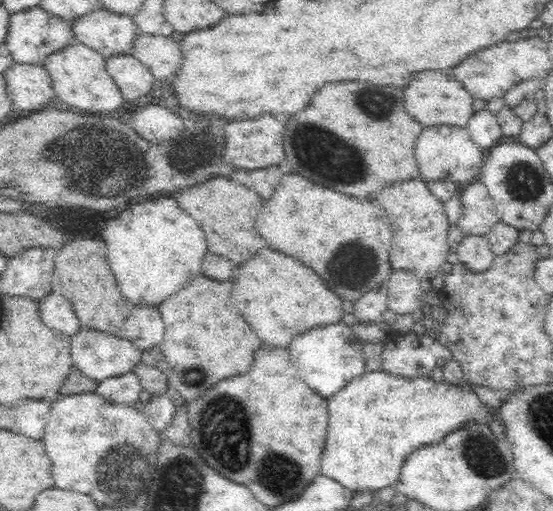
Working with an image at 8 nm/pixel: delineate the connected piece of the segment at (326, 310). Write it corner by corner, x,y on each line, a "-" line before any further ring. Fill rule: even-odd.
265,249
255,259
241,265
233,285
233,299
261,341
277,347
287,347
287,343
307,331
307,327
341,321
348,309
343,297
334,288
329,289
311,267
297,261
293,255
273,249

